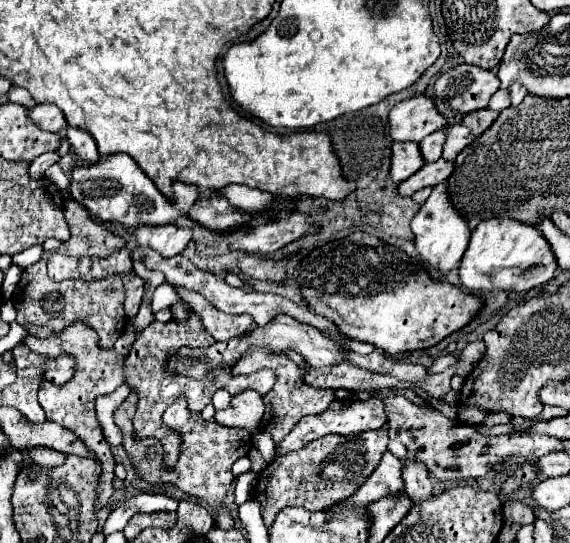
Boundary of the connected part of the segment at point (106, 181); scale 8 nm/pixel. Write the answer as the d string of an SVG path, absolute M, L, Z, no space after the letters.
M124 153L110 155L100 159L96 165L78 167L72 173L72 187L70 195L86 207L96 219L100 221L114 221L126 227L138 225L166 225L176 223L178 217L188 217L192 205L200 199L198 187L176 181L176 193L168 199L164 193L158 191L154 181L140 169L140 165Z

